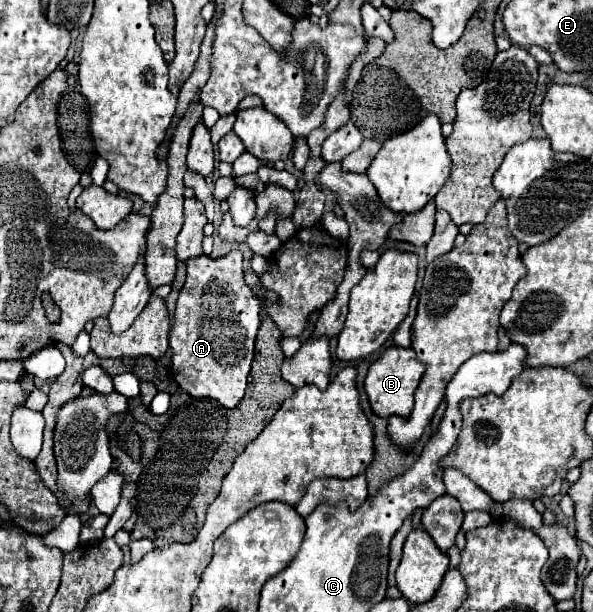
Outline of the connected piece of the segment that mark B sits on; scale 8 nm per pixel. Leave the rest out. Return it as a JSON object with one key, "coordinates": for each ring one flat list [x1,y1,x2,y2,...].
{"coordinates":[[387,348,371,366,365,378,365,392,369,396,369,404,373,412,381,418,389,418,393,414,407,416,413,410,413,392,421,380,423,364,415,358,413,348]]}

